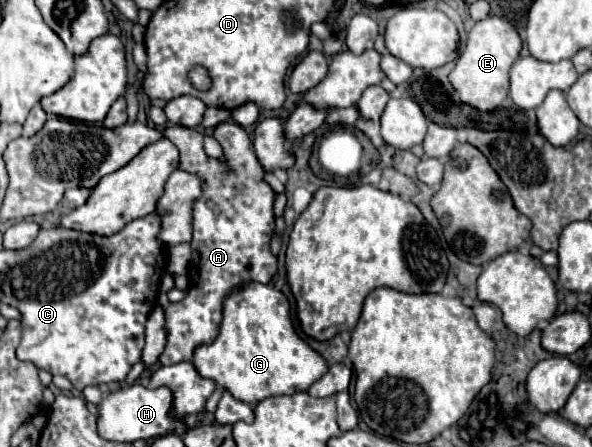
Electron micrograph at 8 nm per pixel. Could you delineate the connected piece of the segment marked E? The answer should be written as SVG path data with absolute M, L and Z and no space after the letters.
M486 17L478 21L466 39L466 49L456 61L450 73L450 83L454 87L451 99L454 103L472 105L480 111L492 111L508 97L508 71L518 59L522 41L512 23L500 17Z

